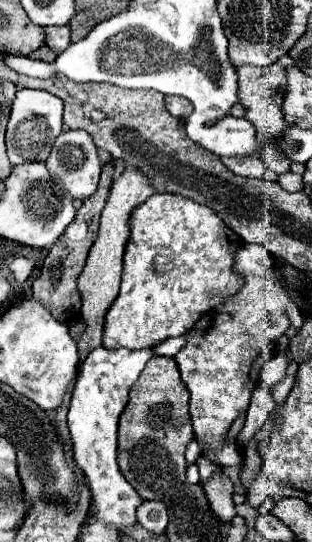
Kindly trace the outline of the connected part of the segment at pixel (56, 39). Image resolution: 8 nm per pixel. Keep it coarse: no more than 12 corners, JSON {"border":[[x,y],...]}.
{"border":[[47,26],[49,48],[63,52],[67,48],[69,26]]}

